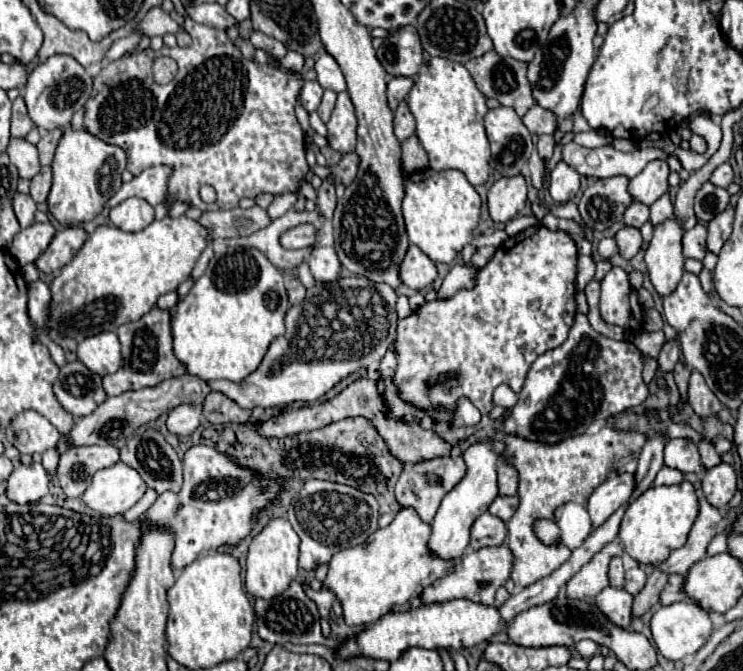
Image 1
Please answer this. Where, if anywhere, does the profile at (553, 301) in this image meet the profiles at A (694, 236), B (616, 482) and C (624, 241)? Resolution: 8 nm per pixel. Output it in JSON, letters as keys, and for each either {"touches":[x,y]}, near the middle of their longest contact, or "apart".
{"A":"apart","B":"apart","C":"apart"}

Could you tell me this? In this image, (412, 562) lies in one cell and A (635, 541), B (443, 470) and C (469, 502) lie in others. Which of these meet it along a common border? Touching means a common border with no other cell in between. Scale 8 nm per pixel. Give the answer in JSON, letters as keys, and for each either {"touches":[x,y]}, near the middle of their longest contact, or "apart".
{"A":"apart","B":{"touches":[417,514]},"C":{"touches":[430,550]}}

